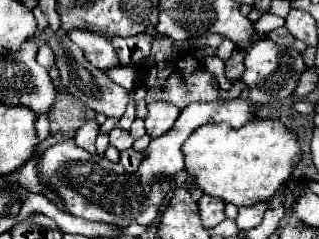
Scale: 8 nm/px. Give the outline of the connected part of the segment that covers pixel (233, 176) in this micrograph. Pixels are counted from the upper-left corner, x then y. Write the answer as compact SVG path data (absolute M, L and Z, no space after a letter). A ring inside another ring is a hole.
M258 119L236 129L228 123L212 123L198 127L182 145L186 173L194 185L212 197L236 207L254 205L272 199L288 181L290 171L300 161L300 143L280 121Z

